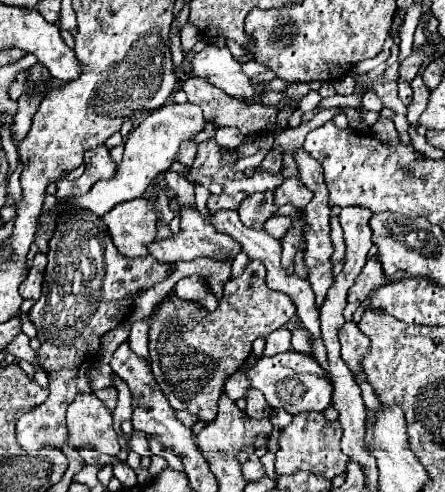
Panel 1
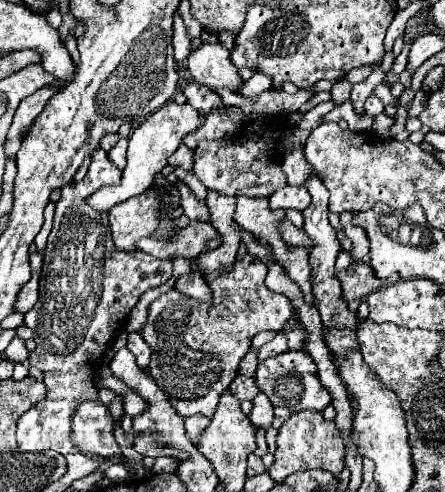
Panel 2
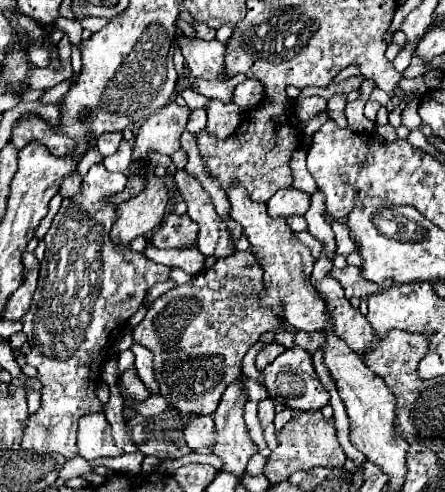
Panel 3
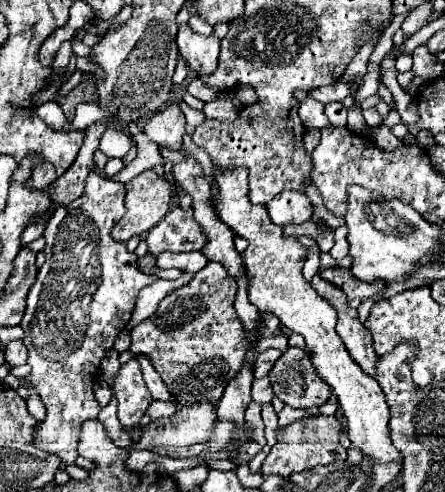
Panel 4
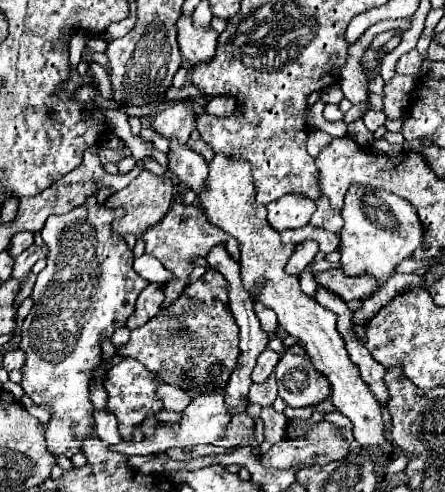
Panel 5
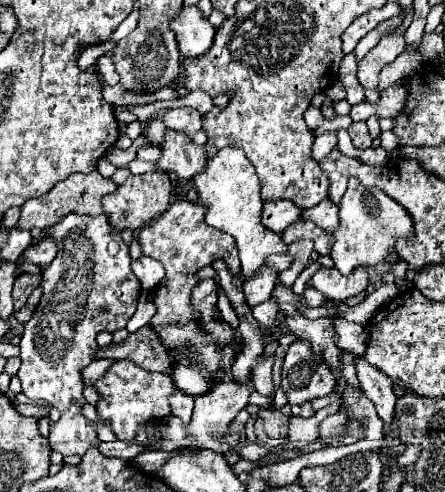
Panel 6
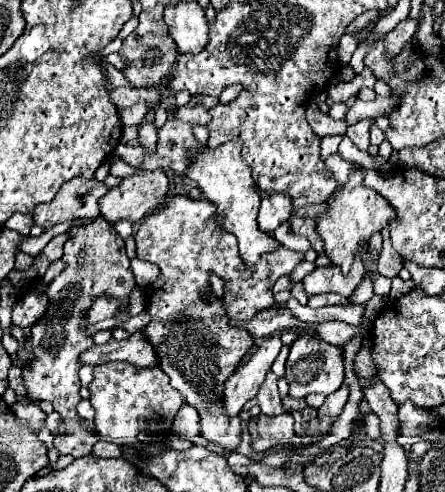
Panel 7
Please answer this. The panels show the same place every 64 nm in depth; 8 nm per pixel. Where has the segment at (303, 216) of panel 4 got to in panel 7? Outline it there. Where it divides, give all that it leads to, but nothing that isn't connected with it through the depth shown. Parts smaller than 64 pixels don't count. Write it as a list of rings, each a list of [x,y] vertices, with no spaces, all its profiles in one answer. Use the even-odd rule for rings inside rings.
[[[260,190],[260,212],[258,226],[262,232],[274,232],[282,222],[286,222],[292,214],[292,202],[284,192],[264,192]]]

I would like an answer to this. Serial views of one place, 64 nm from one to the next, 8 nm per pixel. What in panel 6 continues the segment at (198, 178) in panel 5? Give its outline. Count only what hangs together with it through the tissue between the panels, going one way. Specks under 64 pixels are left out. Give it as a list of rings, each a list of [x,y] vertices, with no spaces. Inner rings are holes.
[[[164,132],[164,142],[160,144],[162,156],[156,162],[160,170],[174,172],[184,180],[192,180],[194,174],[204,170],[206,164],[206,150],[192,142],[190,136],[184,132]]]

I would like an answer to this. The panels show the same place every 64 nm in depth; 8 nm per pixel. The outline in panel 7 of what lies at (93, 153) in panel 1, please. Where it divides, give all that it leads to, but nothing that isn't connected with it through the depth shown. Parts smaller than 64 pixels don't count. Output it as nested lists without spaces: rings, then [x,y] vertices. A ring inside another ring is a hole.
[[[96,218],[88,226],[78,226],[70,230],[70,240],[64,244],[64,256],[62,260],[68,264],[68,268],[56,276],[48,286],[48,298],[50,308],[46,318],[42,318],[38,324],[32,326],[32,336],[26,340],[26,348],[34,352],[34,360],[30,360],[30,368],[22,372],[24,386],[28,394],[36,400],[46,400],[54,406],[56,412],[60,412],[68,434],[56,436],[54,446],[61,455],[70,455],[74,458],[86,456],[90,448],[98,442],[92,430],[86,430],[76,414],[76,404],[80,402],[80,352],[88,350],[92,346],[92,338],[86,336],[86,328],[82,324],[86,322],[84,312],[90,308],[90,304],[102,296],[114,296],[122,302],[120,312],[116,314],[118,320],[126,322],[130,318],[128,308],[128,296],[132,288],[136,286],[134,274],[130,270],[130,258],[124,250],[124,240],[114,232],[112,224],[108,224],[104,218]]]

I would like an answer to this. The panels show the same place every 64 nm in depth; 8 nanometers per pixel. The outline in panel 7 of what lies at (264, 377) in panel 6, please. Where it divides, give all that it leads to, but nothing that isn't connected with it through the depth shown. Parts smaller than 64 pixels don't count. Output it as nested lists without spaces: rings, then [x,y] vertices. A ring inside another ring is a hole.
[[[268,372],[266,374],[266,380],[258,392],[258,406],[262,408],[262,412],[266,416],[278,416],[278,414],[284,414],[284,406],[282,406],[282,398],[278,394],[278,386],[276,386],[276,374],[274,372]]]

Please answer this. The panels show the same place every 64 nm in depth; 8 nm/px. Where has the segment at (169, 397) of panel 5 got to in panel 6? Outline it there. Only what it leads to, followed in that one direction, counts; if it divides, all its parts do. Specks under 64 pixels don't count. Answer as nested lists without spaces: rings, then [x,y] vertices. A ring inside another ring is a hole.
[[[176,390],[174,394],[172,394],[172,398],[170,398],[172,402],[172,414],[174,416],[178,416],[180,420],[182,420],[182,426],[184,426],[184,430],[188,430],[188,424],[190,424],[190,418],[192,418],[192,408],[194,408],[194,400],[190,398],[190,396],[182,396],[182,392],[180,390]]]

